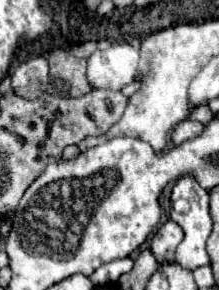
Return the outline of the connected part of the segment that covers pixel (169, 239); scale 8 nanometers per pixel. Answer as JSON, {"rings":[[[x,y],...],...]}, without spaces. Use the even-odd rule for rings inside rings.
{"rings":[[[165,222],[151,238],[151,252],[159,264],[175,260],[175,248],[183,240],[183,230],[175,222]]]}

